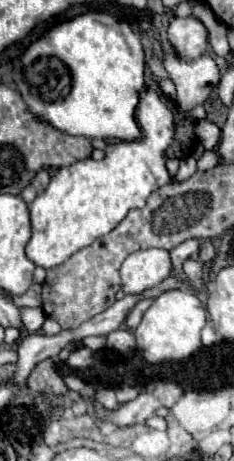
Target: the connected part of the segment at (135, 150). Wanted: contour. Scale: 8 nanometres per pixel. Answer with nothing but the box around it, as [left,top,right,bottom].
[26,90,174,270]

